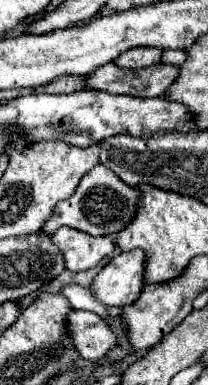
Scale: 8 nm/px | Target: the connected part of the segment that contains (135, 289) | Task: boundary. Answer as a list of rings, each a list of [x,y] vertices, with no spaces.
[[[136,248],[114,256],[92,282],[94,296],[104,306],[128,306],[144,290],[146,254]]]

